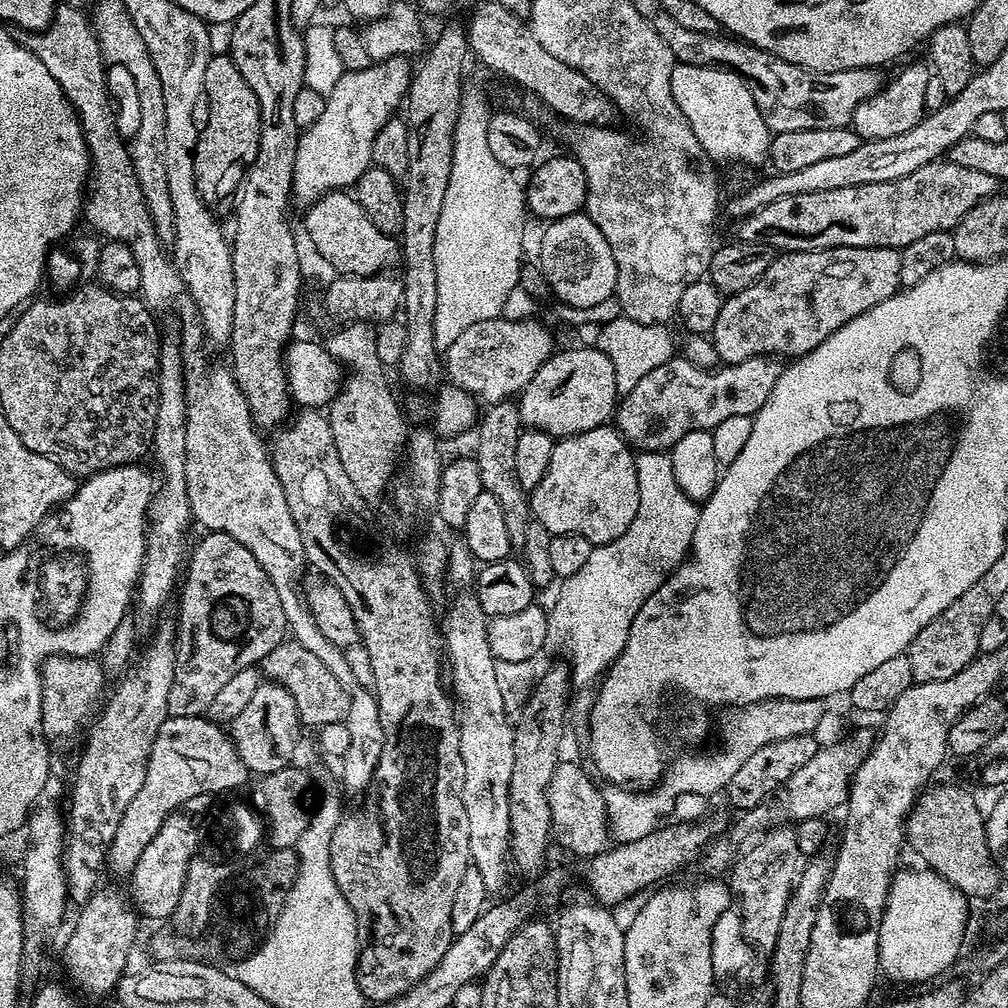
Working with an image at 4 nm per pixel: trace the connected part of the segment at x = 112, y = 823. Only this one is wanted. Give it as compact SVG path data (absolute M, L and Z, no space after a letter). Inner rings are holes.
M171 623L164 624L160 629L155 629L156 637L149 642L144 648L144 653L140 656L140 661L133 663L131 667L127 669L119 677L120 685L116 688L116 693L112 697L107 697L108 705L103 708L99 713L100 721L96 725L91 725L92 733L88 736L88 741L84 744L84 753L80 756L80 761L76 764L76 781L72 784L72 805L69 806L68 812L66 811L66 827L64 829L64 855L62 857L62 867L64 870L64 879L68 882L68 894L73 901L83 902L92 895L93 892L97 891L98 885L96 884L100 880L100 868L105 867L106 859L108 856L108 847L110 842L114 842L114 833L118 830L118 822L122 822L122 814L126 814L126 806L130 806L130 801L135 798L138 794L138 789L142 786L142 781L146 779L146 766L148 765L148 759L150 758L150 750L154 746L154 738L158 734L158 730L162 726L162 722L168 719L168 699L170 698L170 682L174 682L174 662L176 661L176 646L174 643L174 628Z

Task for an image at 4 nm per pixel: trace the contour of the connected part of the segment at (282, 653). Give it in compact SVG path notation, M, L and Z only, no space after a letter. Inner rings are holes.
M285 638L266 658L262 661L262 672L273 684L281 684L290 692L294 702L298 706L301 725L308 724L313 730L319 730L326 724L343 724L346 714L350 710L350 697L346 690L342 690L338 678L322 666L322 658L310 654L306 646L302 646L298 641Z

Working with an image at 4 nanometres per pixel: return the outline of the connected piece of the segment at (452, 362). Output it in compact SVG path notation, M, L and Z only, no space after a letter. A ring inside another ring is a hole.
M497 318L486 322L477 322L458 337L443 353L442 364L455 387L485 405L499 404L505 398L515 397L523 392L524 387L534 378L534 374L548 361L554 351L552 336L544 324L536 320L504 320Z

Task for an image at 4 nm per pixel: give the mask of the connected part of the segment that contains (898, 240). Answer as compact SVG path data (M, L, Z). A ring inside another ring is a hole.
M941 158L930 162L926 166L918 166L914 174L906 174L906 178L898 178L894 182L874 182L866 186L846 186L842 190L818 190L814 194L786 194L786 198L778 198L770 202L770 206L762 206L754 214L743 217L736 228L736 232L741 241L745 244L766 244L773 250L779 250L781 253L786 252L817 252L827 248L895 248L897 250L910 246L910 242L922 238L925 234L934 234L935 232L952 232L954 228L962 222L962 218L972 207L978 206L988 197L997 195L998 181L990 174L982 174L982 170L970 170L970 166L958 166L952 160Z

